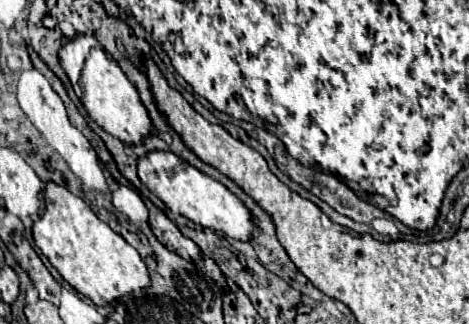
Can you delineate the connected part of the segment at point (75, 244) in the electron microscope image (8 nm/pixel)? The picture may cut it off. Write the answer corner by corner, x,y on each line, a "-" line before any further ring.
47,183
43,195
45,213
37,223
33,223
35,245
71,287
89,297
95,305
107,305
121,295
151,285
149,271
139,253
119,233
103,223
81,197
69,193
67,187
57,183

